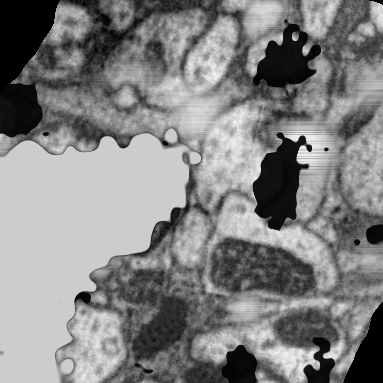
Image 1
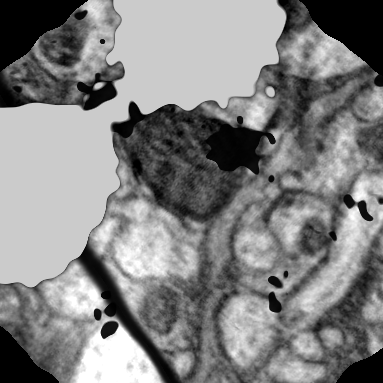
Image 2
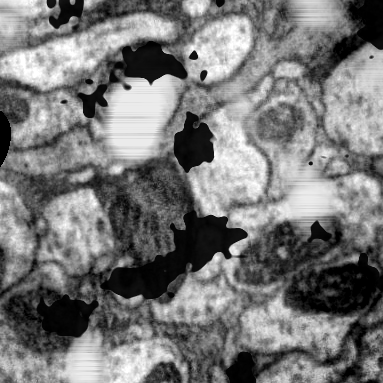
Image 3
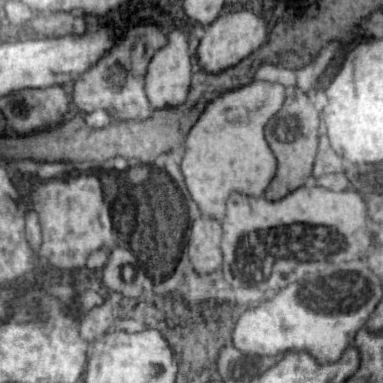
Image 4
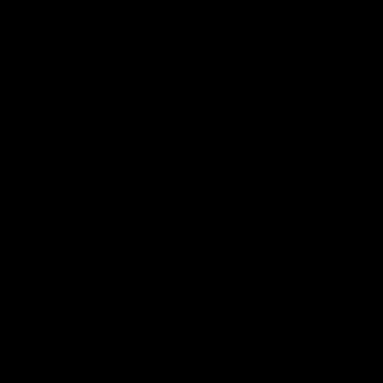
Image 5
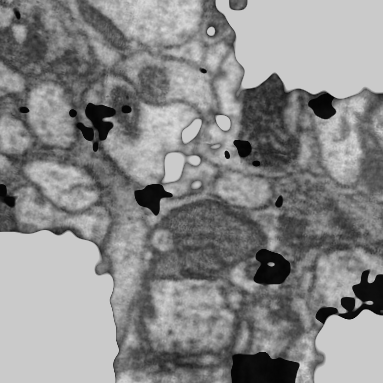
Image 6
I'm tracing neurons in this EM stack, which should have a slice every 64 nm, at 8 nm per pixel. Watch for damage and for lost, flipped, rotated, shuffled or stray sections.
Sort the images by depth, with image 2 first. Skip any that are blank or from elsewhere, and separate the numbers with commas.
2, 3, 4, 6, 1

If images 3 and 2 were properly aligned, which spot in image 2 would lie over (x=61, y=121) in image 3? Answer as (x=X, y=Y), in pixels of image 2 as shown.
(x=327, y=161)

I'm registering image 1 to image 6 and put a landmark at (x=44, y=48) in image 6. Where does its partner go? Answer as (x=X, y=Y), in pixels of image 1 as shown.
(x=344, y=54)

